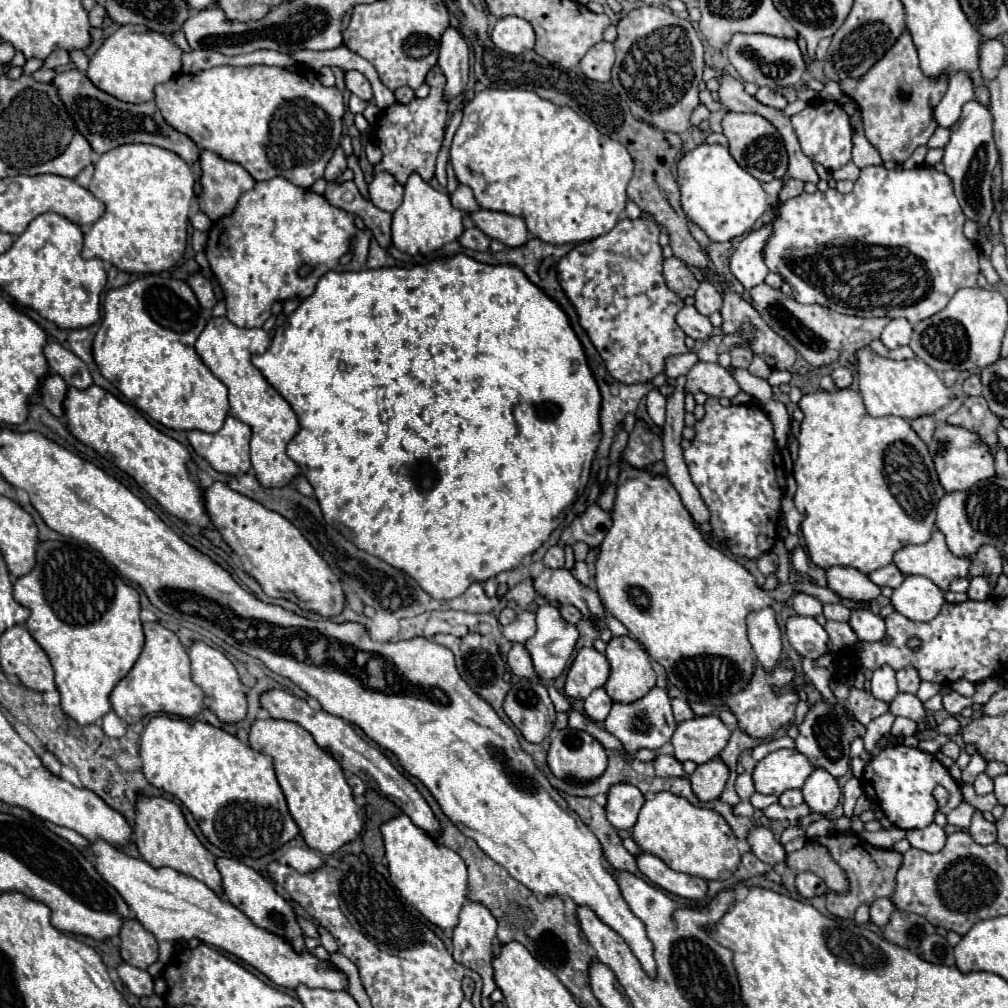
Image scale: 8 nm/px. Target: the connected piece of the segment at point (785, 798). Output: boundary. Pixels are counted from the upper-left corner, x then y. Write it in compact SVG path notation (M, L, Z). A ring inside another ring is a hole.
M791 789L791 791L785 791L781 797L779 797L779 803L783 807L797 807L803 803L803 793L799 789Z

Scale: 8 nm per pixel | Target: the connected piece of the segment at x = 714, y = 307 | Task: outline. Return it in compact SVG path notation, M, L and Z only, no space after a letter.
M703 281L695 293L695 307L701 315L711 315L715 311L719 311L723 305L723 295L715 289L713 283Z

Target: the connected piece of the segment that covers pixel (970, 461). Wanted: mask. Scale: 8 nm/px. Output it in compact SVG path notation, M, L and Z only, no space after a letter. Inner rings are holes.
M949 423L939 425L933 433L933 441L929 443L929 453L933 457L939 481L943 485L943 489L949 493L967 491L975 483L997 475L995 459L993 459L989 447L981 441L981 437L977 437L977 433L973 433L969 429L961 429L959 425L949 425Z

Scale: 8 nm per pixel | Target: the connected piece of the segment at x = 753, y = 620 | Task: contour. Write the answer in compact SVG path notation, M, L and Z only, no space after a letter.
M765 607L747 617L749 641L757 655L759 665L765 671L773 671L781 659L781 631L775 621L775 611Z

